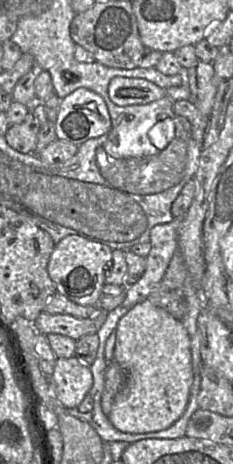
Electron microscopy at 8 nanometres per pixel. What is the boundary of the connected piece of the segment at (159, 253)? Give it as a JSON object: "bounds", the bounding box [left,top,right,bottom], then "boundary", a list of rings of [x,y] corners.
{"bounds":[121,220,179,308],"boundary":[[[179,220],[170,223],[158,224],[150,232],[151,249],[146,258],[146,270],[142,277],[125,290],[125,299],[121,304],[132,308],[149,297],[149,294],[162,280],[169,262],[178,250],[177,229]]]}

